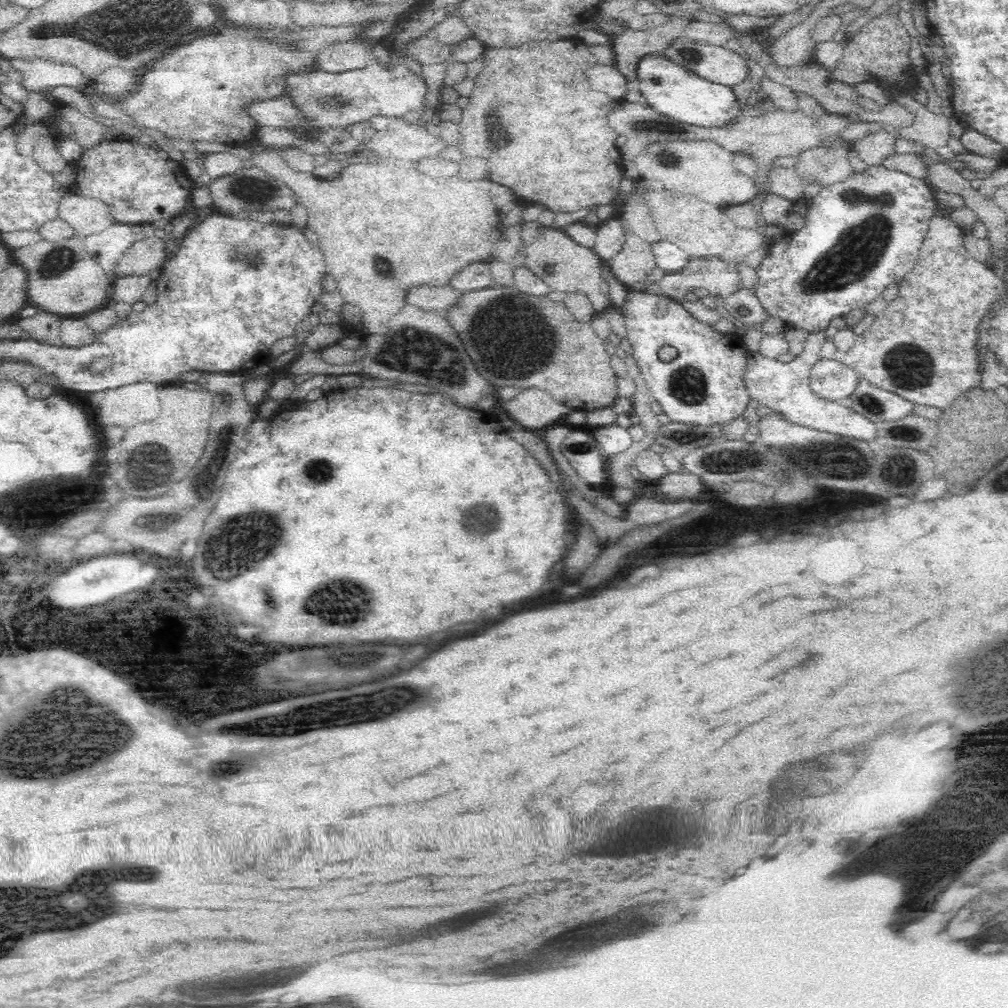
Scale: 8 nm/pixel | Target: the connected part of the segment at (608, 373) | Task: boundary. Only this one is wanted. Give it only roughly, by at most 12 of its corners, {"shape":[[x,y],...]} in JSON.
{"shape":[[493,286],[447,312],[495,388],[611,407],[622,379],[570,306]]}

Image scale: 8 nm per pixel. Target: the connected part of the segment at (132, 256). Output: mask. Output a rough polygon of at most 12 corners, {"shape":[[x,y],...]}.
{"shape":[[168,240],[134,241],[115,268],[114,280],[149,274],[163,264]]}

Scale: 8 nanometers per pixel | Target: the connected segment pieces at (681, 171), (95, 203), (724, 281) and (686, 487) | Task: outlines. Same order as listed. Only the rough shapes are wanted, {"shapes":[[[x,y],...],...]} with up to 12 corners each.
{"shapes":[[[709,138],[654,141],[642,178],[732,206],[758,194],[734,152]],[[63,196],[59,216],[75,236],[100,232],[115,222],[105,198]],[[697,257],[658,282],[668,297],[703,288],[723,301],[742,287],[728,258]],[[684,469],[667,472],[657,487],[669,498],[694,500],[708,484]]]}

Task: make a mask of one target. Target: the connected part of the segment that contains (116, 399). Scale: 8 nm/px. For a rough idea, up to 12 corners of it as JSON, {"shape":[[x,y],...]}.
{"shape":[[162,383],[102,391],[94,406],[104,427],[131,427],[161,411]]}

